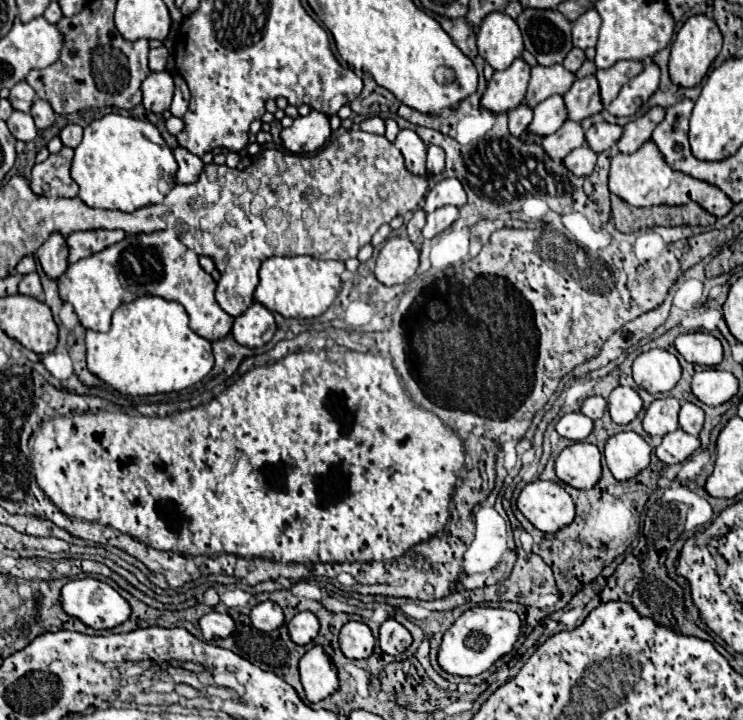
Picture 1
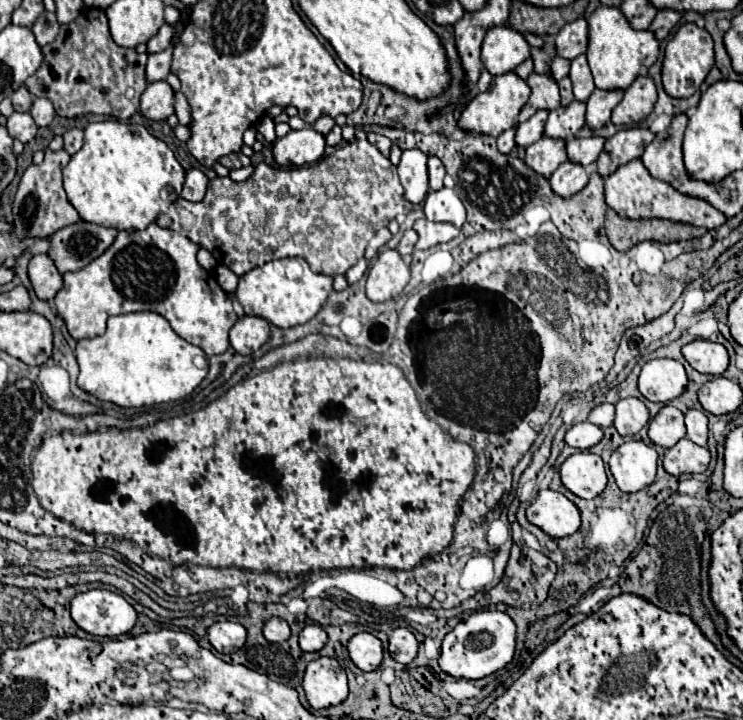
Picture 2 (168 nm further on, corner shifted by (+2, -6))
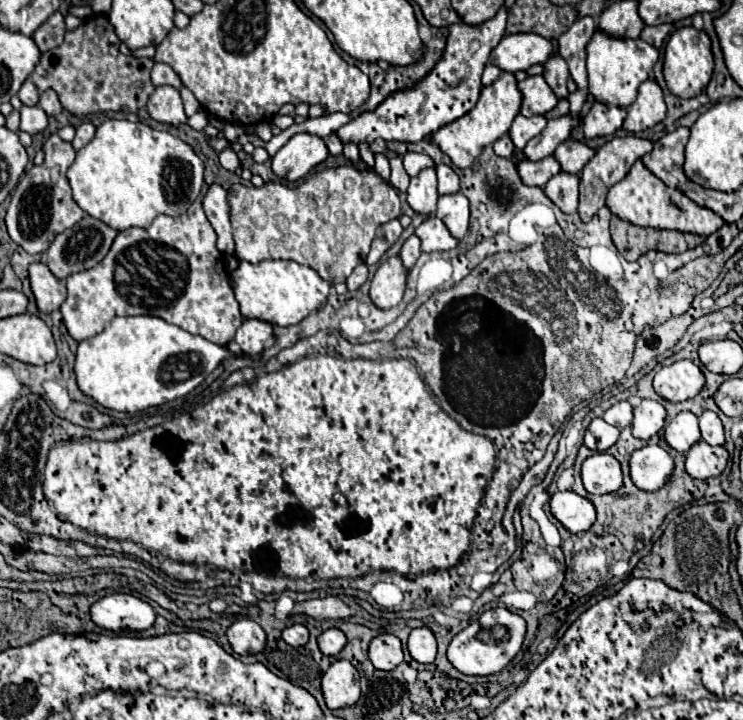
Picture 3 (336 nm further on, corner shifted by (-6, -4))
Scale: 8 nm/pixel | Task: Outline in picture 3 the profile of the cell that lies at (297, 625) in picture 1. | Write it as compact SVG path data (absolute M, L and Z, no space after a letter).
M328 628L318 636L318 646L326 656L338 656L338 652L346 646L346 634L338 628Z

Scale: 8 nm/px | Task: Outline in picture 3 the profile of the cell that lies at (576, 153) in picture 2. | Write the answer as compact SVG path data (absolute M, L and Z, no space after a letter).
M568 138L566 142L562 142L562 146L558 146L558 150L554 150L552 156L558 158L558 162L562 166L562 172L580 174L584 164L594 156L594 150L586 144L582 144L580 140Z

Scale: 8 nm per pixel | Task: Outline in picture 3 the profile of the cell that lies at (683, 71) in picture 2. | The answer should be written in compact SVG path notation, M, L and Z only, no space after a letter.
M686 26L686 28L678 28L670 36L664 48L664 80L674 96L678 98L698 96L708 86L712 68L714 68L714 60L712 60L712 50L710 50L710 38L706 36L704 30Z

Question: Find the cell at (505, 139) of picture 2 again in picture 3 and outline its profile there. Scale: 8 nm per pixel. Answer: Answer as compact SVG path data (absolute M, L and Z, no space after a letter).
M502 136L500 140L494 142L494 152L496 152L498 156L502 156L502 158L510 158L512 152L514 152L514 144L512 144L512 140L510 140L508 136Z

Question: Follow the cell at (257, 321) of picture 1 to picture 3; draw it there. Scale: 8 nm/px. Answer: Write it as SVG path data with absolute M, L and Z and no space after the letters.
M244 320L236 330L236 344L246 354L260 354L264 350L264 342L272 336L272 326L262 320Z

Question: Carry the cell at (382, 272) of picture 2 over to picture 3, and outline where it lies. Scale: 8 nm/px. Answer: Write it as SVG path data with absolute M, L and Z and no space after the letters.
M392 256L380 264L372 282L370 282L370 300L380 310L388 310L402 300L406 290L406 274L400 256Z

